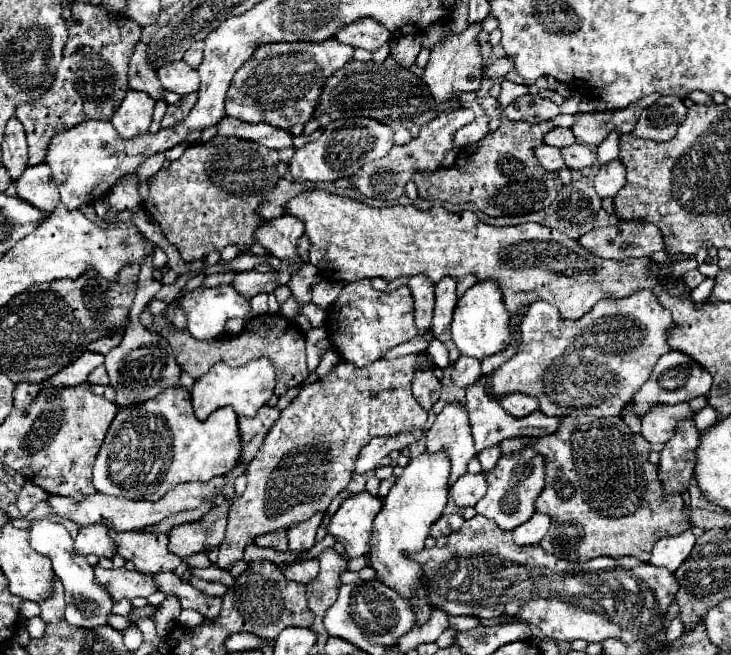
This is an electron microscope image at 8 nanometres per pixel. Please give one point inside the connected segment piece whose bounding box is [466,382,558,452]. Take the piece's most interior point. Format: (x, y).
(490, 424)

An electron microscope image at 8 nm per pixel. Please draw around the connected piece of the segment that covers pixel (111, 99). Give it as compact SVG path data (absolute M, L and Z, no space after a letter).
M84 2L72 4L72 16L68 20L68 42L52 88L38 102L20 104L16 110L16 118L28 132L28 166L44 162L46 146L56 132L62 132L90 118L110 120L114 110L118 110L128 90L128 62L132 46L140 40L140 26L126 16L120 18L124 22L112 24L108 20L112 14L112 10L102 6Z

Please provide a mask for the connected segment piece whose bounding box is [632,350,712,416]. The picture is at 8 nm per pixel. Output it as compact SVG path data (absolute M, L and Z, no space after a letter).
M672 350L672 352L668 352L666 356L662 356L656 362L650 380L634 394L634 398L632 398L634 400L634 412L640 416L652 404L680 404L680 402L690 402L696 396L708 396L710 388L712 388L712 376L710 376L710 372L706 372L702 366L698 366L688 354Z

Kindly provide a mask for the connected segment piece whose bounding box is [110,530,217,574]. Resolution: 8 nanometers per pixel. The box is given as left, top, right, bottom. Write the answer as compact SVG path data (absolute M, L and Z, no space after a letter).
M110 530L110 538L118 546L118 554L124 560L132 560L138 572L154 574L154 572L172 572L176 566L187 564L191 568L216 567L206 553L193 554L189 558L181 558L168 550L166 534L152 532L114 532Z

